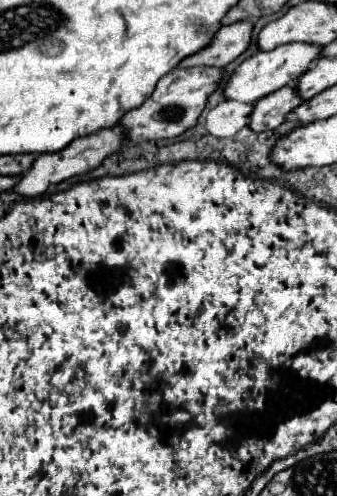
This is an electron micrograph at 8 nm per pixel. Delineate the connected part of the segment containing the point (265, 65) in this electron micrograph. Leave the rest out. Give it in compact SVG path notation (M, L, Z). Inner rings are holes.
M295 42L295 44L283 44L277 46L275 50L269 52L257 52L251 58L247 58L245 62L241 62L235 72L231 74L231 78L225 84L223 96L227 100L237 100L237 102L245 102L245 104L253 104L259 98L287 86L289 82L295 82L315 60L319 60L321 56L321 48L315 44L303 44L303 42Z

